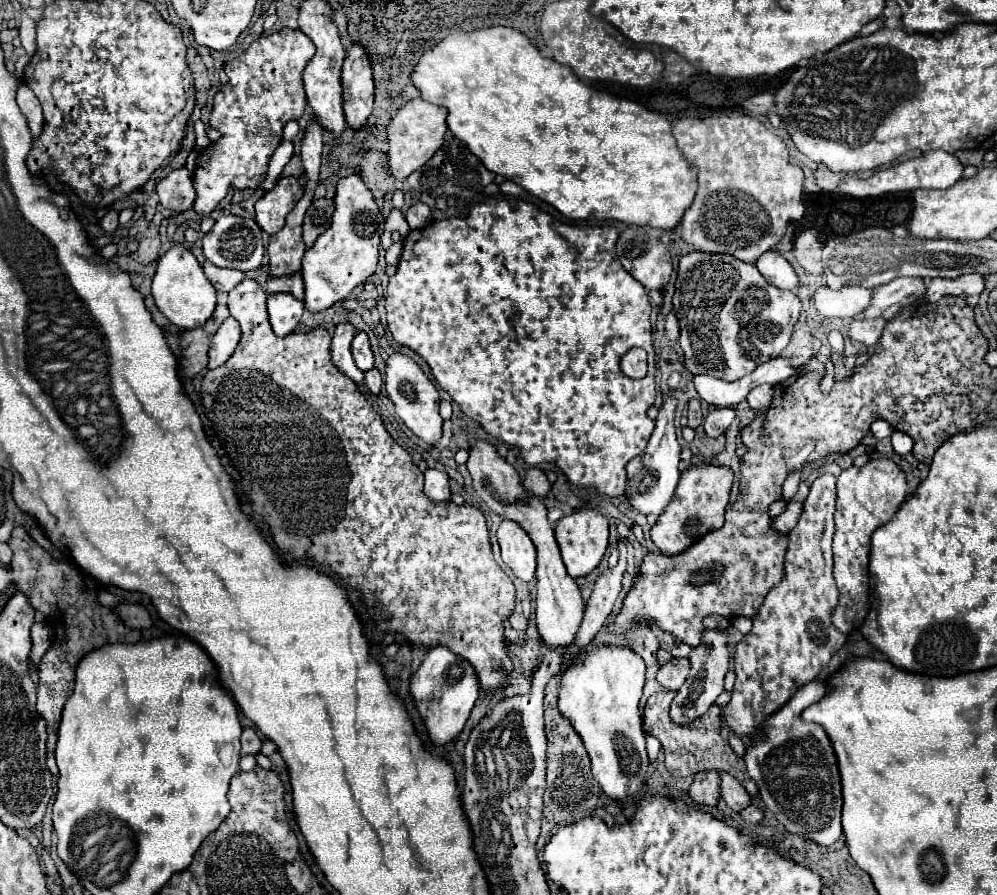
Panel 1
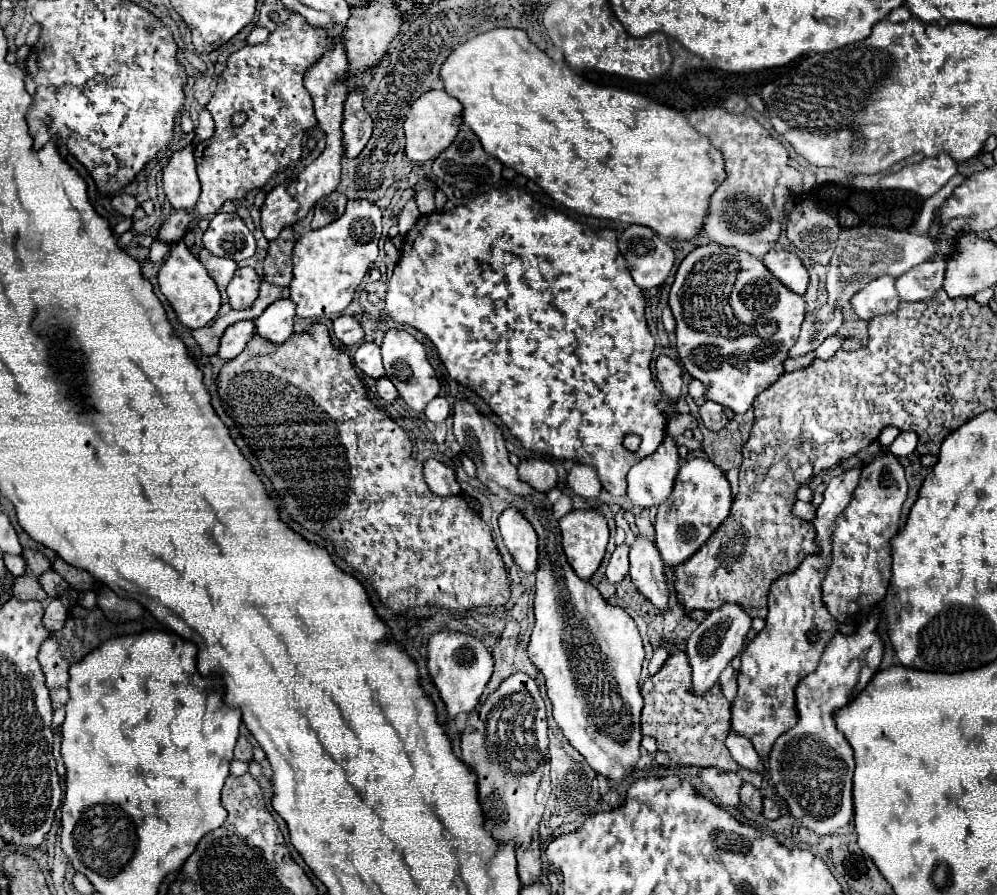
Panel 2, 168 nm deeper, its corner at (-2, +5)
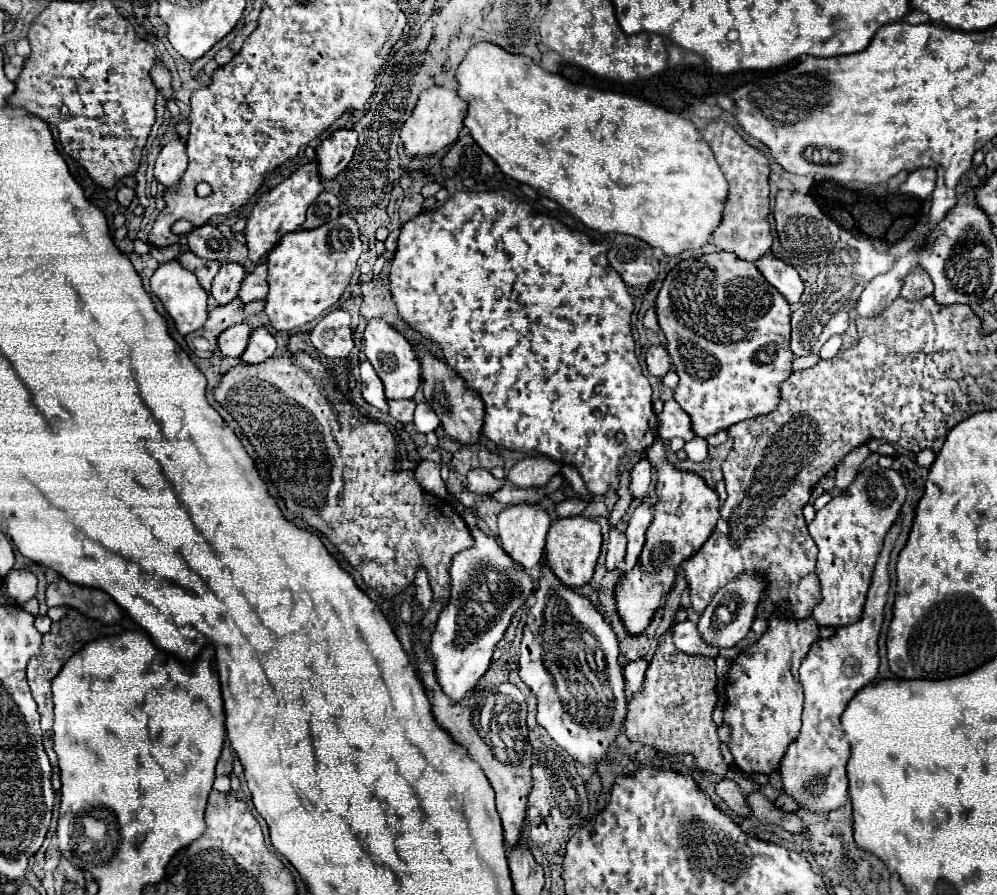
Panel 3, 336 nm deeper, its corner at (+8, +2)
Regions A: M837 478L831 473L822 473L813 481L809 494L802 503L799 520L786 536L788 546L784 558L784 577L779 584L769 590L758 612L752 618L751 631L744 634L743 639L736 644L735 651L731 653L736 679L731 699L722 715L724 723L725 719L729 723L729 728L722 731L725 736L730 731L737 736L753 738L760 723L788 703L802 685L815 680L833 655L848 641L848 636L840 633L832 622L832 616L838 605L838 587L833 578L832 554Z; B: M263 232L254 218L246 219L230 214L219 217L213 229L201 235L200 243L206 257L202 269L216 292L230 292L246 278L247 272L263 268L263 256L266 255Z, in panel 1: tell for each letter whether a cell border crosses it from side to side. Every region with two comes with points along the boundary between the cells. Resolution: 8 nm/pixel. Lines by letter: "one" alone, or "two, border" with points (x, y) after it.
A: one
B: two, border (206, 261), (208, 260), (216, 266), (238, 269), (245, 273)

